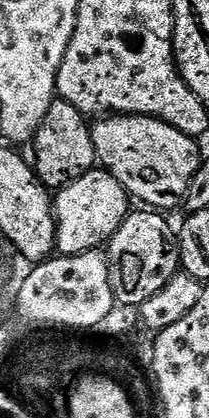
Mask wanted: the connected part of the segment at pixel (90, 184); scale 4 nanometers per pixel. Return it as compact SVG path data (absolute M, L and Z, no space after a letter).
M94 168L79 176L79 180L56 191L53 213L57 215L56 253L82 254L108 243L125 217L131 213L131 199L123 184L119 184L119 180L115 180L108 170Z

